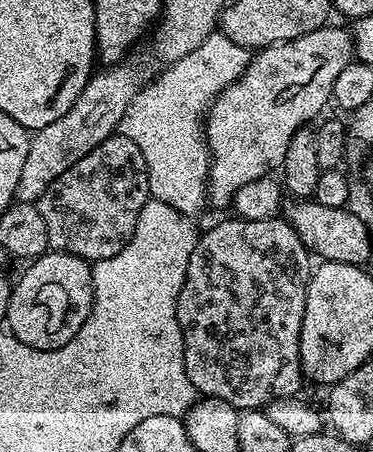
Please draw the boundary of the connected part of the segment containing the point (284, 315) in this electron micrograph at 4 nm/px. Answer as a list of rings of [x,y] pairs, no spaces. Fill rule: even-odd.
[[[273,215],[257,221],[220,221],[213,229],[208,229],[199,234],[196,246],[190,255],[190,263],[186,267],[186,279],[182,283],[182,291],[176,300],[176,314],[180,330],[184,336],[184,366],[190,383],[196,388],[197,394],[204,397],[217,397],[220,401],[230,403],[237,411],[245,409],[263,410],[266,405],[276,399],[297,396],[301,391],[300,381],[300,332],[302,331],[302,319],[306,311],[306,295],[308,294],[308,279],[310,276],[310,264],[308,257],[310,251],[302,243],[302,239],[294,231],[294,227],[279,216]]]

